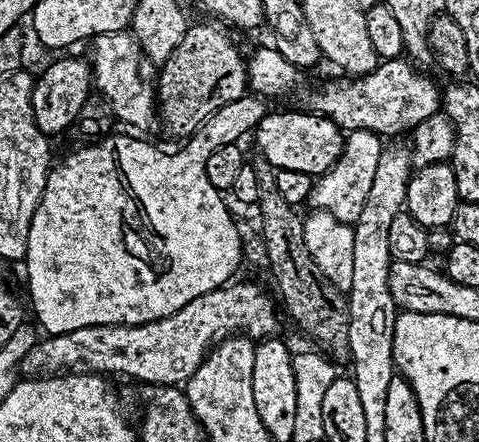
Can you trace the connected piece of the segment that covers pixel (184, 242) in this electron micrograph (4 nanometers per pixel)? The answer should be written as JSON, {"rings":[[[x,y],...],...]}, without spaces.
{"rings":[[[118,135],[104,137],[84,146],[84,149],[73,150],[60,165],[58,162],[48,172],[45,191],[29,223],[25,258],[27,293],[31,296],[31,309],[36,317],[34,320],[44,334],[65,333],[68,330],[84,329],[90,325],[140,325],[162,317],[172,317],[177,311],[181,311],[181,307],[185,307],[185,303],[203,297],[214,289],[223,288],[236,276],[235,268],[243,257],[243,241],[239,238],[239,229],[235,226],[226,203],[223,202],[224,194],[215,189],[213,183],[209,183],[209,175],[205,175],[207,161],[193,142],[188,140],[180,153],[166,153],[165,150],[158,149],[147,141],[138,141],[135,137],[118,137]]]}

